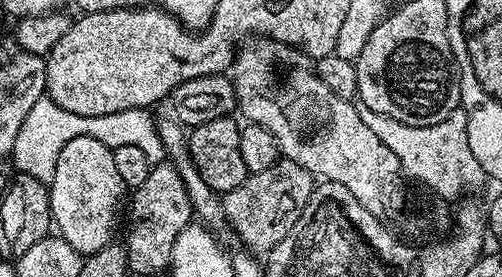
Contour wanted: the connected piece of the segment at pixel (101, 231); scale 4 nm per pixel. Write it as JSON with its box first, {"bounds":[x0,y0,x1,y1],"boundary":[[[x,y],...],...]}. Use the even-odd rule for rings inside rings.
{"bounds":[50,137,124,255],"boundary":[[[77,137],[60,151],[50,190],[50,215],[57,232],[76,251],[89,255],[111,244],[114,237],[114,212],[122,201],[124,186],[112,159],[114,150],[100,137]]]}

